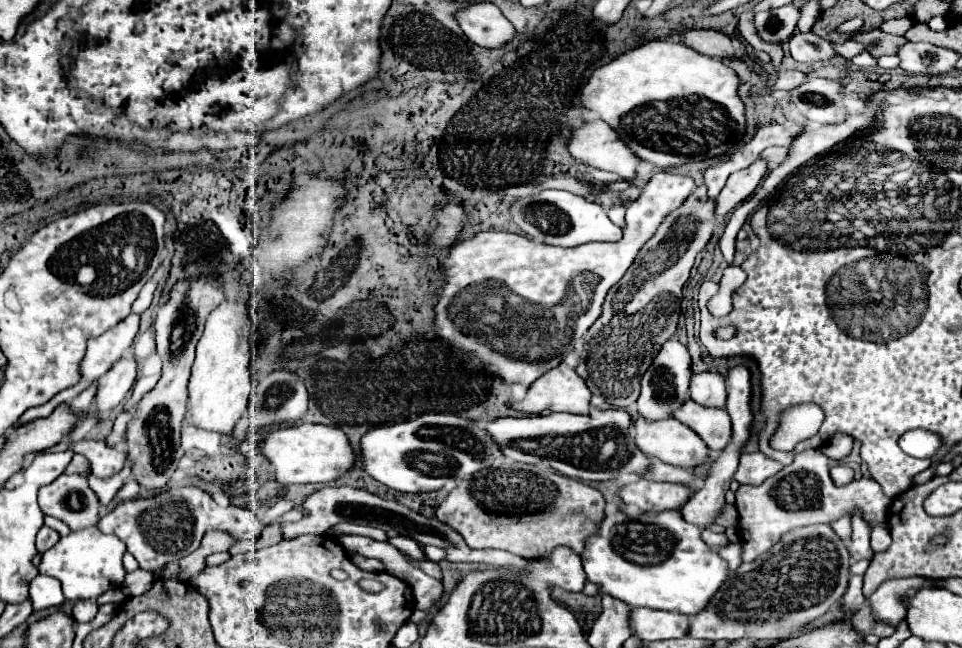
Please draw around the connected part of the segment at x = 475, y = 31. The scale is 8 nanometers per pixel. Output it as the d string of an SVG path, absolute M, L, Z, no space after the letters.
M494 3L464 5L458 11L458 25L472 43L486 49L506 47L516 37L514 25Z

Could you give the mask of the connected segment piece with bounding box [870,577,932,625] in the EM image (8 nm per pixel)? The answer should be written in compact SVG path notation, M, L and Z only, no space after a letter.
M910 577L882 583L870 597L870 607L880 621L898 625L906 617L906 601L920 589L932 585L926 579Z

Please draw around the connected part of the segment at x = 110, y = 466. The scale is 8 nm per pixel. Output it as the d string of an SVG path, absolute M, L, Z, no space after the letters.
M64 441L64 443L58 443L56 447L40 452L40 454L58 452L66 447L74 449L74 453L82 453L90 461L92 473L102 479L116 475L124 467L124 461L126 461L126 451L110 449L110 447L106 447L104 441L76 441L76 443Z

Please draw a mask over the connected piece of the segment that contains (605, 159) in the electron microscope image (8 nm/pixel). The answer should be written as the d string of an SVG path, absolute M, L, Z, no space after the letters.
M604 121L584 123L578 131L574 131L568 147L578 161L584 161L590 167L598 167L602 171L618 173L626 181L636 177L636 169L642 161Z

